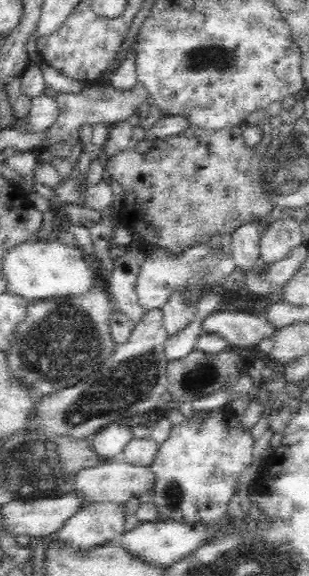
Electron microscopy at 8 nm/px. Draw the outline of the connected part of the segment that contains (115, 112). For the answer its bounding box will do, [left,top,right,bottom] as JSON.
[43,83,150,148]

